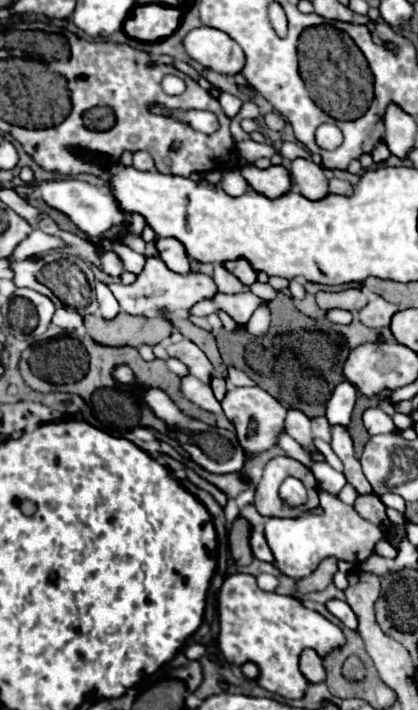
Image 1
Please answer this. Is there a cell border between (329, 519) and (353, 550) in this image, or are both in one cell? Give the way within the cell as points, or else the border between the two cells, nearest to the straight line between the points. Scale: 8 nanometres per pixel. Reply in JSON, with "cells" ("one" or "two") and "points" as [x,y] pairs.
{"cells":"one","points":[[337,535]]}

